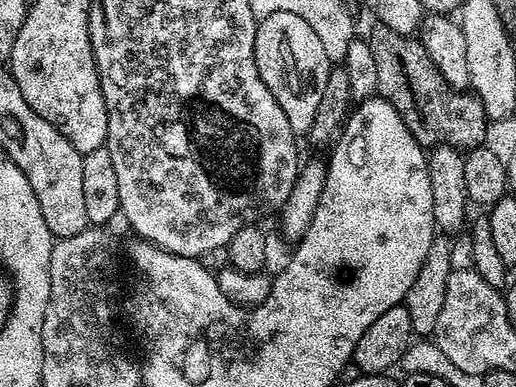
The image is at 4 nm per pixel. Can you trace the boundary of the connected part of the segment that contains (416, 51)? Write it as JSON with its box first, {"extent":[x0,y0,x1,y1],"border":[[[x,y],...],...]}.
{"extent":[398,39,490,151],"border":[[[405,39],[398,53],[423,124],[433,125],[440,132],[439,140],[453,149],[467,151],[485,144],[490,120],[481,98],[475,92],[454,88],[425,54],[419,40]]]}

